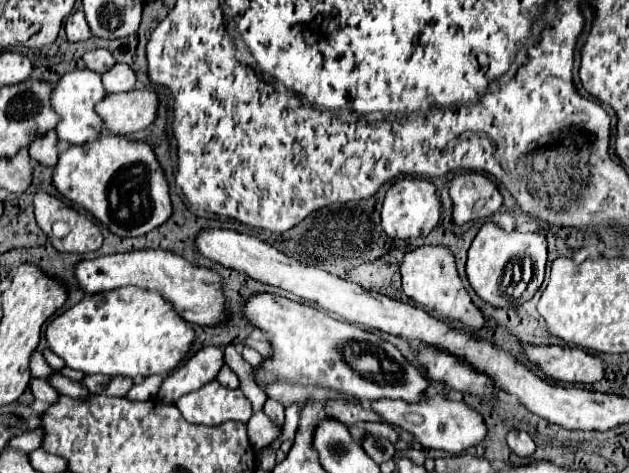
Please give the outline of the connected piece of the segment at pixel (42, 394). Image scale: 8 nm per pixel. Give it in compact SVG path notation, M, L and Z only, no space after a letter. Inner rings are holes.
M31 379L31 391L33 391L35 399L45 401L47 405L49 405L49 403L55 403L55 401L61 397L61 393L59 393L57 389L53 389L53 387L51 387L47 381L43 381L43 379Z

